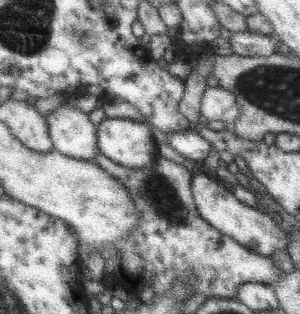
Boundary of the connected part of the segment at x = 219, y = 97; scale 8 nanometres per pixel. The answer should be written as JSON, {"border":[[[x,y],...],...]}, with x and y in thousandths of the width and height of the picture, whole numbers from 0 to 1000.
{"border":[[[690,271],[673,296],[663,360],[687,382],[773,398],[800,360],[800,344],[793,344],[787,312],[770,293],[733,280],[727,271]]]}

